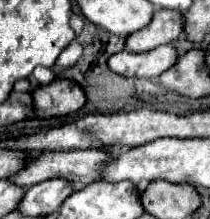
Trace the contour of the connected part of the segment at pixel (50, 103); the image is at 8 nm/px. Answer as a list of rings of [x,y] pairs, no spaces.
[[[58,77],[50,85],[38,87],[32,93],[32,97],[34,97],[36,117],[40,119],[76,113],[86,103],[86,95],[82,87],[76,81],[66,77]]]

